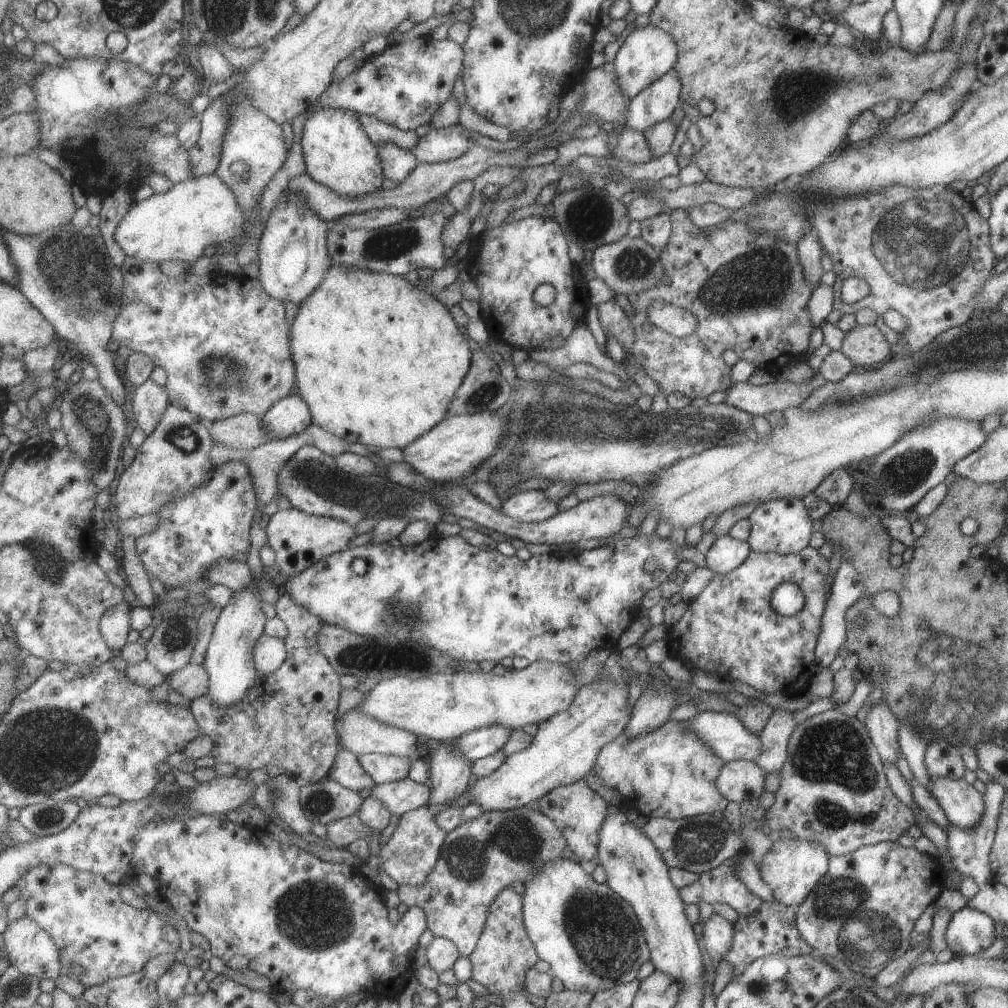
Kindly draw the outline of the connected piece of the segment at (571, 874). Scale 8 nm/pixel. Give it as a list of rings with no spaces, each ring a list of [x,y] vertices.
[[[560,858],[554,862],[546,862],[538,876],[534,880],[525,884],[526,890],[523,893],[525,900],[525,917],[526,926],[530,933],[530,938],[537,944],[538,952],[541,954],[541,960],[550,962],[553,966],[553,974],[558,976],[560,980],[564,981],[567,988],[574,992],[590,992],[595,995],[600,991],[617,987],[619,984],[632,983],[634,978],[638,976],[638,970],[646,961],[651,960],[649,943],[645,939],[645,929],[642,928],[641,921],[638,920],[637,913],[634,912],[633,905],[625,899],[625,897],[618,896],[617,892],[609,887],[609,884],[600,884],[594,880],[591,875],[591,868],[583,865],[581,862],[576,862],[569,858]]]

